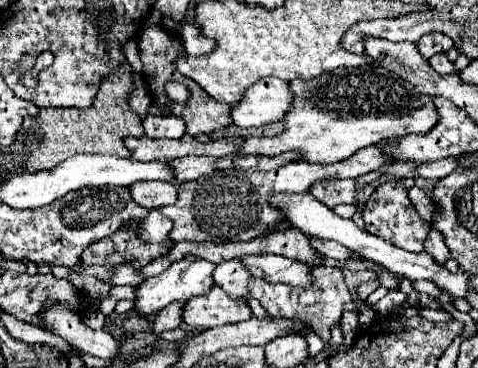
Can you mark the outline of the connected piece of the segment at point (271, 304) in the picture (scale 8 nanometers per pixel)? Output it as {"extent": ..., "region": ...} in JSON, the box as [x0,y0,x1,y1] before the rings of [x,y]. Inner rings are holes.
{"extent":[249,265,353,343],"region":[[[315,265],[311,267],[311,279],[313,285],[309,287],[289,287],[289,285],[271,285],[263,279],[253,277],[249,281],[250,296],[259,301],[265,298],[265,311],[271,317],[289,317],[289,319],[301,319],[301,323],[309,323],[313,327],[313,333],[317,333],[325,343],[331,339],[331,327],[339,323],[343,311],[353,311],[353,295],[349,293],[343,273],[337,267],[325,267]]]}

